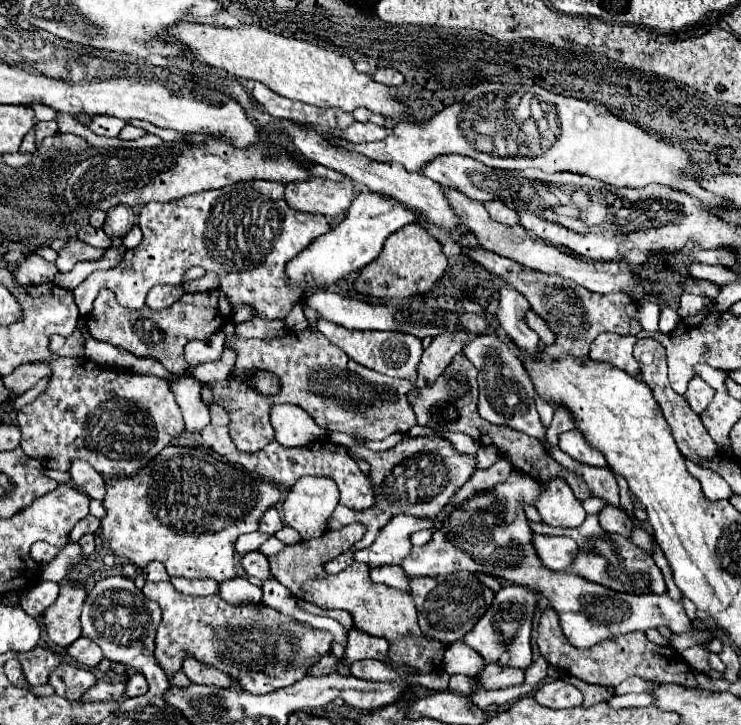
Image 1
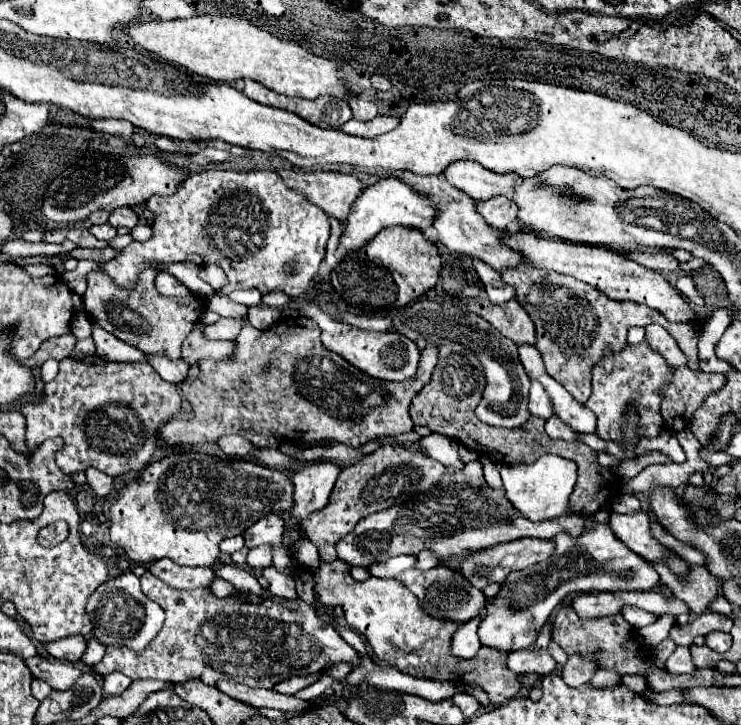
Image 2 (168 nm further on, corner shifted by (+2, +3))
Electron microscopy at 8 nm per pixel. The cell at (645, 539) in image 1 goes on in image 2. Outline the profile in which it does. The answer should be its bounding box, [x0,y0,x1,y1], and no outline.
[654,559,718,615]

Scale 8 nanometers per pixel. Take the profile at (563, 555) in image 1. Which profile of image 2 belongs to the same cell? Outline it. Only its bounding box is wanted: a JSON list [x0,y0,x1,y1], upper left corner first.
[460,539,554,589]

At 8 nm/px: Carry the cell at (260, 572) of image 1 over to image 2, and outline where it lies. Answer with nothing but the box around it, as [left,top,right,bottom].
[262,567,296,599]

